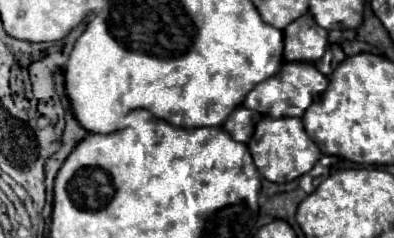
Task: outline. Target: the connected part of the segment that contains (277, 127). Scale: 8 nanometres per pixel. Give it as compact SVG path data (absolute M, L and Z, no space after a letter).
M270 116L262 118L256 124L256 132L254 132L252 140L248 142L248 150L254 158L254 164L260 170L260 174L266 180L278 182L278 184L296 180L298 176L310 172L310 168L322 156L320 148L304 132L300 118L270 118Z

